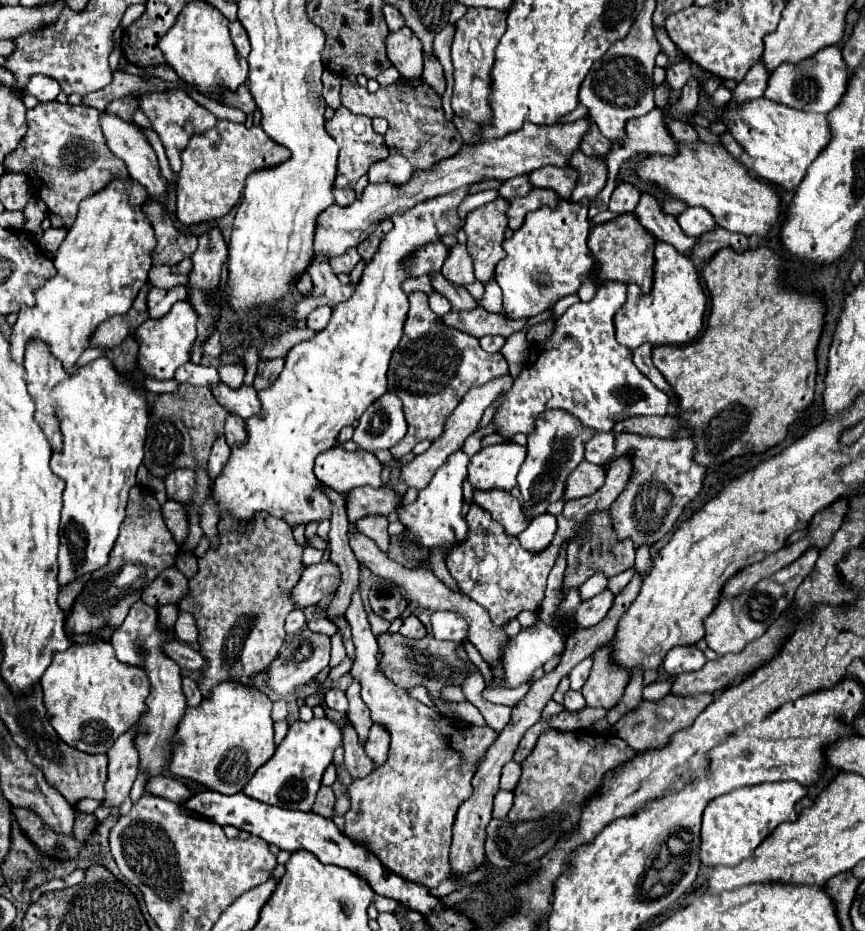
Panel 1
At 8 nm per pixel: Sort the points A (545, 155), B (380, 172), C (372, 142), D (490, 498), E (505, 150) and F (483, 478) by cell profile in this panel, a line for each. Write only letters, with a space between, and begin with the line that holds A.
A E
B
C
D
F

